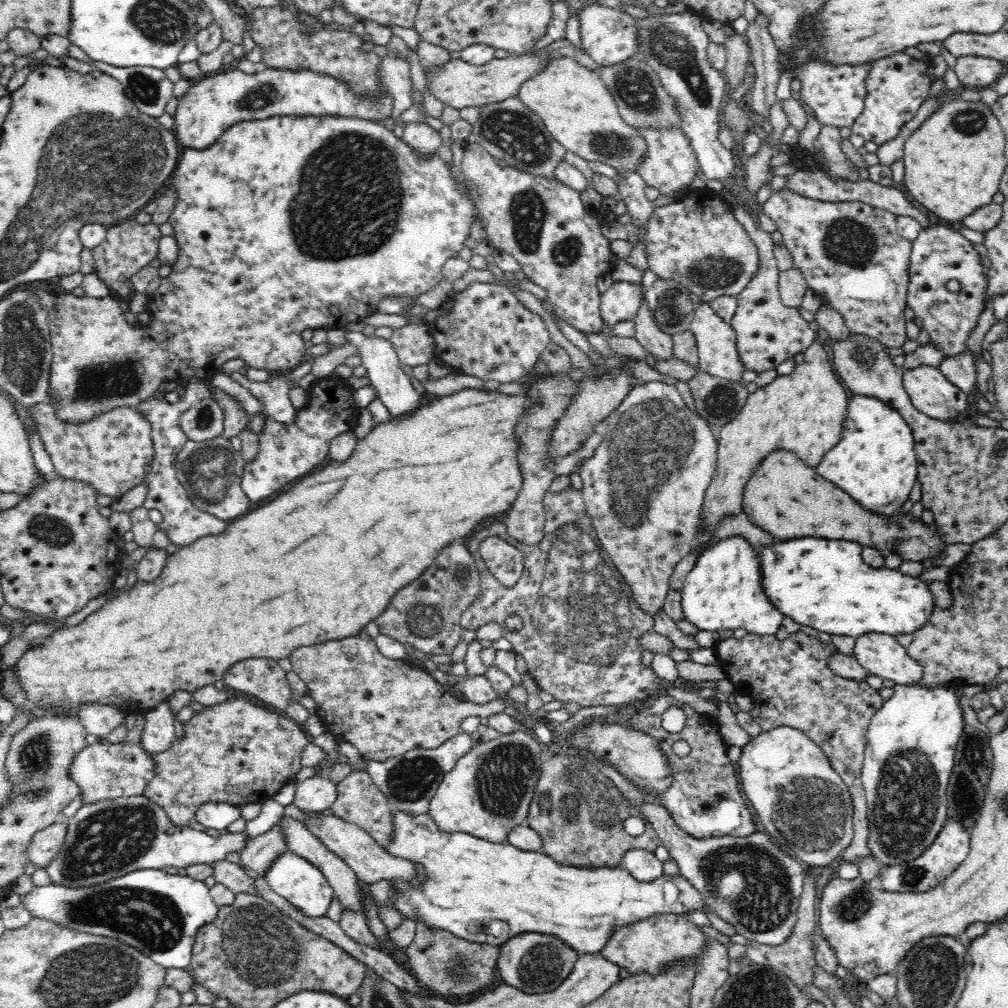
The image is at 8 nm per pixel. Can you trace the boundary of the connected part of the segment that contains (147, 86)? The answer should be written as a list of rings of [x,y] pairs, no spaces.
[[[92,60],[93,68],[114,77],[124,89],[126,96],[145,115],[155,119],[162,116],[173,97],[174,88],[164,69],[154,67],[118,68]]]

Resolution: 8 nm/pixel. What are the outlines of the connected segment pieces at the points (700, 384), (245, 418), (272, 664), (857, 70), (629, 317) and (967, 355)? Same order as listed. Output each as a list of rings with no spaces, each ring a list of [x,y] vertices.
[[[702,370],[687,383],[693,394],[694,411],[715,429],[738,416],[749,396],[742,383],[721,379]]]
[[[209,383],[208,389],[212,393],[212,398],[220,405],[222,413],[224,413],[224,430],[221,437],[229,440],[238,436],[245,427],[249,426],[250,415],[231,399],[224,391],[220,391]]]
[[[248,658],[228,669],[223,681],[227,687],[254,696],[284,713],[294,701],[286,675],[276,660]]]
[[[810,59],[795,68],[795,76],[801,82],[800,98],[806,102],[806,109],[813,112],[813,116],[822,126],[851,127],[864,110],[864,98],[868,94],[866,78],[870,70],[872,70],[871,62],[854,66]]]
[[[614,282],[601,294],[601,318],[609,330],[619,322],[634,321],[642,307],[642,285],[631,282]]]
[[[970,349],[958,354],[948,356],[939,364],[940,372],[966,395],[971,395],[976,386],[976,365],[974,355]]]

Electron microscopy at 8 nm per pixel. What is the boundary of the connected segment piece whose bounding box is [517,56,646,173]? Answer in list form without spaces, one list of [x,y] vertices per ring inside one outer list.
[[[556,56],[548,60],[548,64],[538,74],[522,83],[517,96],[522,104],[540,116],[548,132],[567,151],[574,152],[588,162],[604,162],[618,173],[638,172],[640,162],[646,156],[646,139],[636,131],[636,127],[629,125],[620,116],[614,97],[597,71],[587,69],[572,57]]]

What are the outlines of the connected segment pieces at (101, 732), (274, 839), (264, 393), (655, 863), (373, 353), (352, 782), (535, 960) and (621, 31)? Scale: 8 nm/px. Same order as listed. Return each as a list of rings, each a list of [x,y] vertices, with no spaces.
[[[98,703],[82,704],[77,713],[87,734],[97,737],[109,736],[123,723],[126,716],[116,707]]]
[[[278,822],[267,833],[250,839],[246,846],[239,850],[239,865],[243,869],[250,868],[250,870],[264,876],[272,861],[286,851],[288,851],[287,844]]]
[[[312,361],[305,362],[298,365],[293,370],[283,373],[276,378],[271,379],[268,382],[254,382],[248,380],[239,372],[228,373],[238,384],[248,388],[248,390],[256,397],[263,405],[262,413],[265,416],[270,416],[282,424],[292,424],[294,418],[296,418],[297,408],[292,405],[289,399],[289,390],[295,386],[295,384],[311,372]]]
[[[631,848],[623,855],[620,867],[624,867],[634,879],[649,883],[664,874],[663,863],[653,852],[644,849]]]
[[[345,332],[348,342],[354,347],[355,352],[361,357],[362,366],[367,370],[367,377],[377,390],[378,397],[390,412],[390,419],[399,419],[406,416],[409,412],[415,411],[420,402],[422,394],[416,391],[408,376],[400,369],[401,362],[398,353],[390,339],[384,339],[376,335],[366,336],[361,332]]]
[[[367,771],[351,772],[337,786],[337,800],[330,807],[331,812],[343,818],[350,824],[356,824],[364,829],[376,842],[388,844],[394,836],[392,823],[393,808],[387,802],[386,796],[373,783]]]
[[[536,932],[514,936],[499,946],[497,970],[505,984],[524,992],[542,994],[556,990],[572,972],[579,954],[565,942],[552,935]]]
[[[596,2],[595,4],[580,9],[576,15],[580,22],[582,46],[584,46],[585,52],[590,55],[590,58],[596,62],[597,66],[612,66],[614,64],[620,64],[620,62],[626,62],[628,58],[641,59],[648,62],[648,59],[641,56],[640,49],[638,49],[637,19],[630,14],[620,11],[620,9],[608,8],[607,6],[600,5],[599,2]]]

